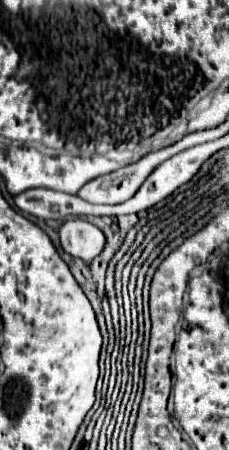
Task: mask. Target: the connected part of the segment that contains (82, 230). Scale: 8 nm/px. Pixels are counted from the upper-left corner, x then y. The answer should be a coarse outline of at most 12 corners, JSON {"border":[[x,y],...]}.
{"border":[[83,218],[59,228],[63,250],[85,262],[105,248],[105,234]]}

